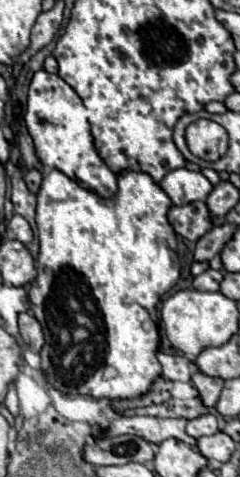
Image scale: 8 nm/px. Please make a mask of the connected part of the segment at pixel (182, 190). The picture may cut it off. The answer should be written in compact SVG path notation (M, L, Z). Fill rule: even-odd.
M176 168L164 176L160 182L162 190L170 196L174 206L184 206L190 202L206 200L212 190L212 184L206 180L204 174L192 172L186 168Z

